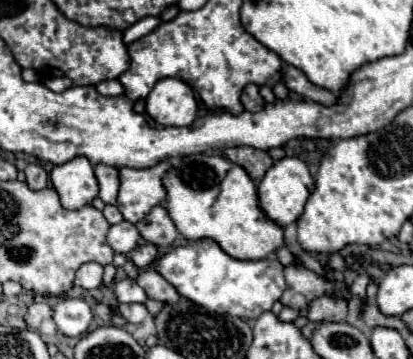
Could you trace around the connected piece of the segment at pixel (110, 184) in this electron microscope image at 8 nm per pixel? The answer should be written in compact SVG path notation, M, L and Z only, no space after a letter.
M94 165L94 173L96 173L96 179L98 179L98 187L100 187L98 197L104 203L116 205L118 187L120 187L118 169L116 167L110 167L110 165Z

